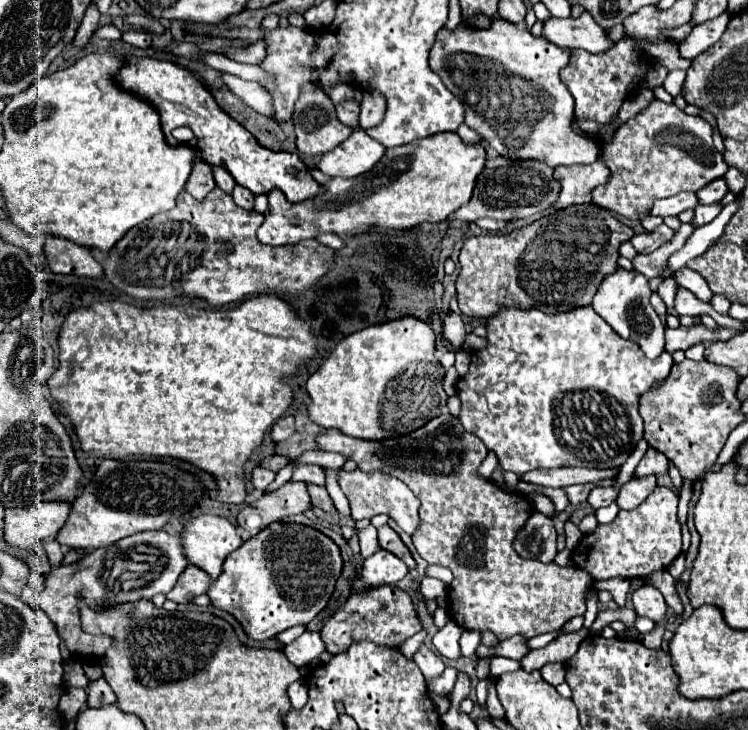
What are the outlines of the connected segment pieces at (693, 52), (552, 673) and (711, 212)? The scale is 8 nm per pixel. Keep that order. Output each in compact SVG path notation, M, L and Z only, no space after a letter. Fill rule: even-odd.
M724 12L724 14L720 14L718 20L708 20L708 22L704 22L704 24L696 26L696 28L690 32L690 36L678 46L680 56L692 60L692 58L696 58L700 52L704 52L706 48L710 48L712 44L716 44L716 42L720 40L720 36L724 34L728 20L730 20L730 14Z
M546 664L540 668L540 674L546 682L558 686L564 682L564 664Z
M719 202L710 204L710 206L696 206L696 208L694 208L692 226L694 226L694 228L700 228L700 226L704 226L704 224L712 222L712 220L720 214L720 210L722 210L722 208L723 207Z

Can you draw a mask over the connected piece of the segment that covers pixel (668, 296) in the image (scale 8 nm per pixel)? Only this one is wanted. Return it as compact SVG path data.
M666 278L660 286L658 286L658 294L660 298L666 302L668 310L674 314L674 296L676 296L676 290L678 290L678 282L674 278Z

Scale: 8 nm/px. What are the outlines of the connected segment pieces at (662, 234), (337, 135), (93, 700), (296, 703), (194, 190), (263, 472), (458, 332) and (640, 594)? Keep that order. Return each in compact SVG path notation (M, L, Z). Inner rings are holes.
M660 224L660 230L636 234L630 242L638 250L638 254L650 254L656 248L660 248L662 244L666 244L672 238L672 234L674 234L674 230L670 230L666 224Z
M314 84L302 86L300 98L294 104L292 120L294 120L294 130L296 130L296 146L302 154L310 154L310 156L320 156L320 154L332 150L334 146L344 142L352 134L352 128L344 126L336 118L336 110L334 110L334 104L328 98L328 94L314 88Z
M100 678L96 682L90 682L86 692L88 692L88 706L90 708L116 704L116 694L110 690L110 684L104 678Z
M300 680L294 682L294 684L290 684L286 692L288 692L292 708L302 708L306 704L306 700L308 700L308 690L306 690L306 686Z
M202 160L194 162L184 190L188 194L192 194L196 200L202 200L214 186L216 184L214 184L214 178L212 178L212 168Z
M256 466L256 468L252 470L250 482L252 482L254 490L258 490L258 492L264 492L264 490L266 490L266 486L268 486L268 484L270 484L274 478L276 478L276 474L274 474L274 472L270 472L270 470L266 470L266 468L260 468L260 466Z
M454 312L446 314L446 318L444 318L444 336L456 346L456 352L462 348L466 330L464 330L464 324L462 324L458 314L454 314Z
M644 584L638 590L634 590L632 600L634 600L636 614L646 616L646 618L650 618L654 622L662 620L664 614L666 614L666 608L668 608L664 598L662 598L662 594L650 584Z

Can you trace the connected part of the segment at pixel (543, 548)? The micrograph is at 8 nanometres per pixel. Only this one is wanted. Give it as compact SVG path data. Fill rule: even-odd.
M532 512L526 526L514 540L514 550L522 558L538 562L554 562L556 558L556 530L548 516Z

